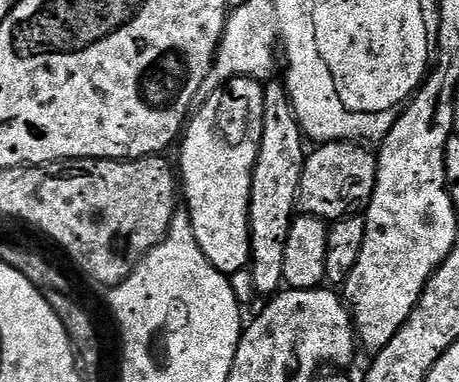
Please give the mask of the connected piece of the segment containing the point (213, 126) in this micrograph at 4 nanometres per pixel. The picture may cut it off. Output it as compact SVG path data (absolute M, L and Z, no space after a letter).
M234 77L227 87L214 91L210 100L197 108L196 114L187 122L182 143L182 171L180 167L180 191L184 196L185 210L190 213L196 241L212 261L219 273L227 277L244 271L250 265L250 190L252 173L260 149L260 137L264 129L264 87L254 77Z

